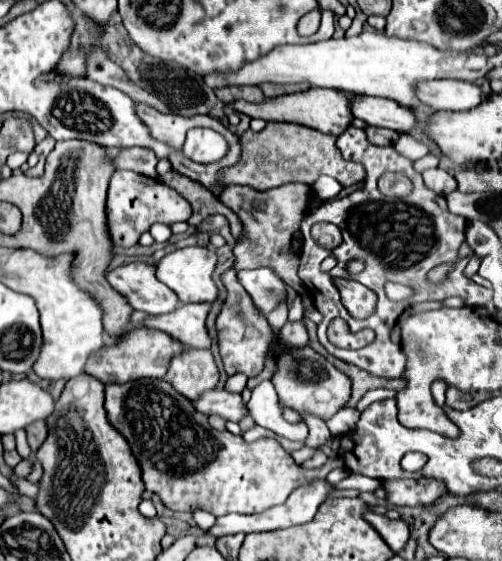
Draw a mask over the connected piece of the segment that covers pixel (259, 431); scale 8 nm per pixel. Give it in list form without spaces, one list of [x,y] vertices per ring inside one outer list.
[[[253,426],[253,428],[249,428],[245,434],[243,434],[243,438],[247,440],[247,442],[255,442],[255,440],[259,440],[259,438],[281,438],[279,434],[275,434],[273,430],[267,430],[267,428],[261,428],[261,426]]]

